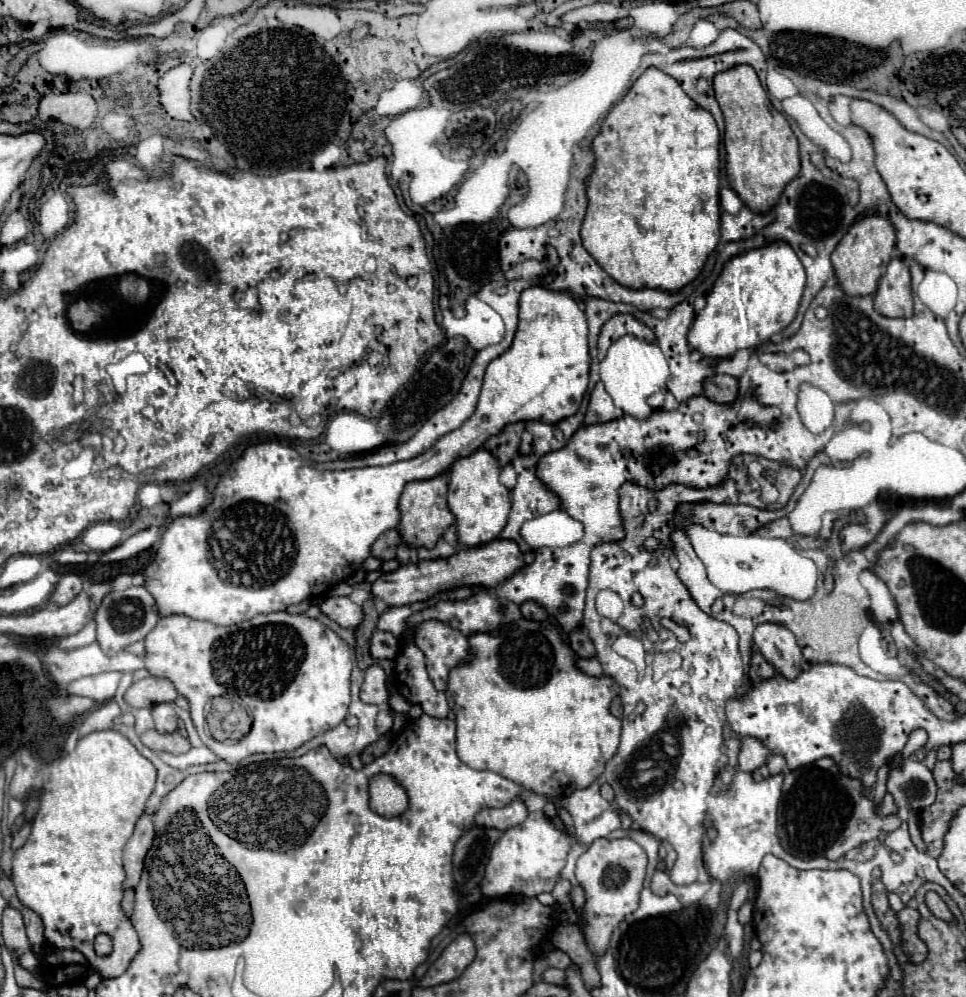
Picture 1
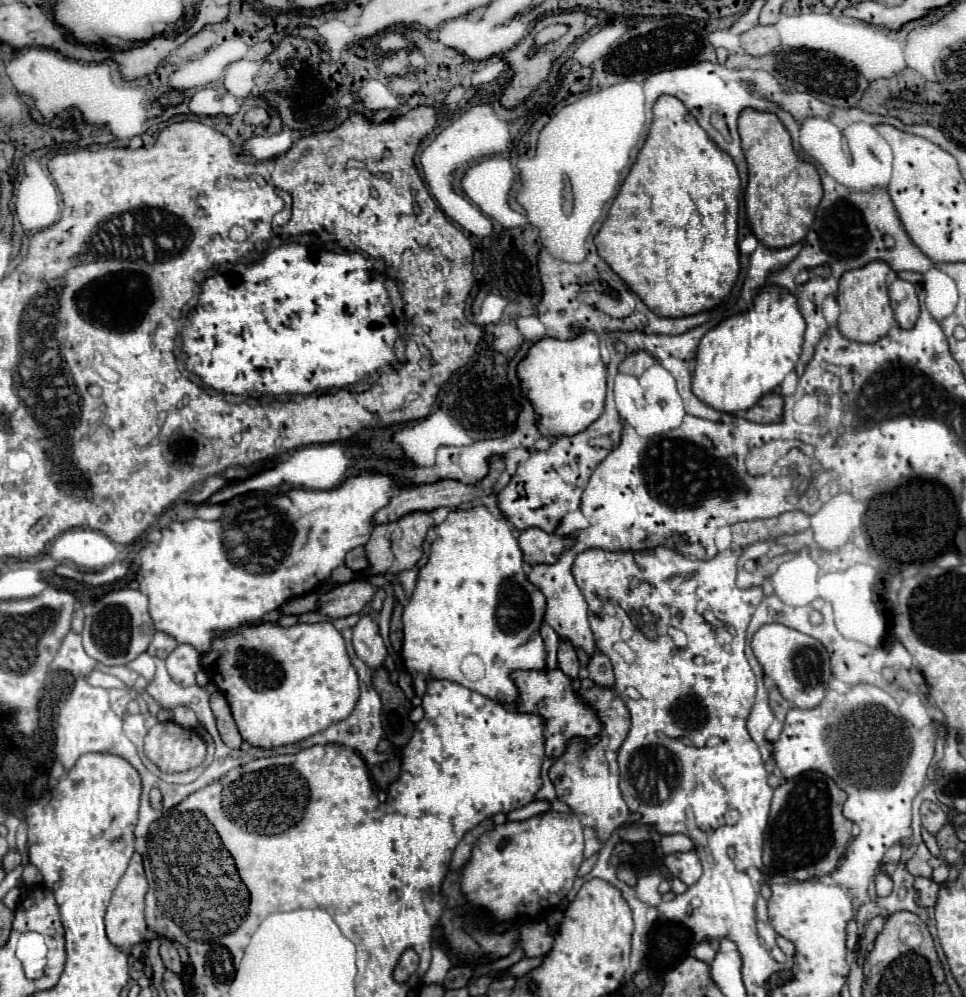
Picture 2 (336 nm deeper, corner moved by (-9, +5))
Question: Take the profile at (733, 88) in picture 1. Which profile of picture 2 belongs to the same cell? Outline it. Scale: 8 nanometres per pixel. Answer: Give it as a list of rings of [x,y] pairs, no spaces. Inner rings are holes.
[[[743,110],[739,116],[739,134],[749,168],[745,206],[751,232],[767,248],[789,248],[801,242],[815,220],[815,210],[823,196],[815,166],[797,158],[789,132],[771,112]]]

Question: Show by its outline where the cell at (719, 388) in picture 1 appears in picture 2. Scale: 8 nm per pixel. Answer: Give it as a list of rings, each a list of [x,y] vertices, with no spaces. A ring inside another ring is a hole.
[[[767,394],[763,396],[751,410],[743,414],[749,422],[757,424],[771,424],[771,422],[781,422],[783,418],[783,398],[779,394]]]

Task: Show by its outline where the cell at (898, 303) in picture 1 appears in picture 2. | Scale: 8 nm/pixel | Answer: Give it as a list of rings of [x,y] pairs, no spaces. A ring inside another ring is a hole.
[[[897,278],[889,286],[889,298],[891,298],[891,308],[897,324],[907,330],[915,326],[915,320],[919,318],[919,300],[913,284]]]

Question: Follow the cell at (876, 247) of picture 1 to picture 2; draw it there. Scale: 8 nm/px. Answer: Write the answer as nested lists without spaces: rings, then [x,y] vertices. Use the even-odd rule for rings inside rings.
[[[875,260],[875,262],[869,262],[865,268],[849,270],[841,276],[839,292],[835,296],[841,308],[837,328],[847,340],[877,342],[895,324],[889,294],[887,294],[887,284],[885,284],[887,274],[889,274],[889,264],[883,260]]]

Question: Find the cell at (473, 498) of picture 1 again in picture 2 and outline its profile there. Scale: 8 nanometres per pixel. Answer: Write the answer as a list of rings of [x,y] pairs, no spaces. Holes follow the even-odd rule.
[[[477,506],[477,508],[471,508],[471,510],[455,510],[447,516],[447,520],[435,528],[439,540],[431,544],[431,554],[429,554],[429,560],[423,568],[419,568],[419,574],[417,574],[417,584],[415,584],[415,590],[413,590],[413,596],[409,598],[407,606],[403,608],[403,648],[401,648],[401,656],[403,656],[403,662],[413,678],[413,686],[415,686],[415,694],[417,696],[423,696],[425,694],[425,688],[427,688],[427,678],[433,678],[433,680],[451,680],[451,682],[457,682],[457,684],[463,684],[487,698],[493,698],[493,700],[499,700],[503,704],[511,704],[517,700],[519,696],[519,690],[515,686],[515,680],[511,678],[511,674],[515,670],[545,670],[545,644],[543,644],[543,638],[539,636],[539,628],[543,624],[543,614],[545,614],[545,598],[541,594],[541,590],[537,586],[533,586],[525,572],[523,572],[523,552],[517,544],[517,540],[513,538],[509,526],[507,526],[507,520],[501,516],[501,518],[495,518],[489,514],[489,510],[485,506]],[[467,656],[473,656],[474,660],[479,661],[485,667],[485,676],[480,680],[473,681],[468,679],[461,671],[461,665]]]

